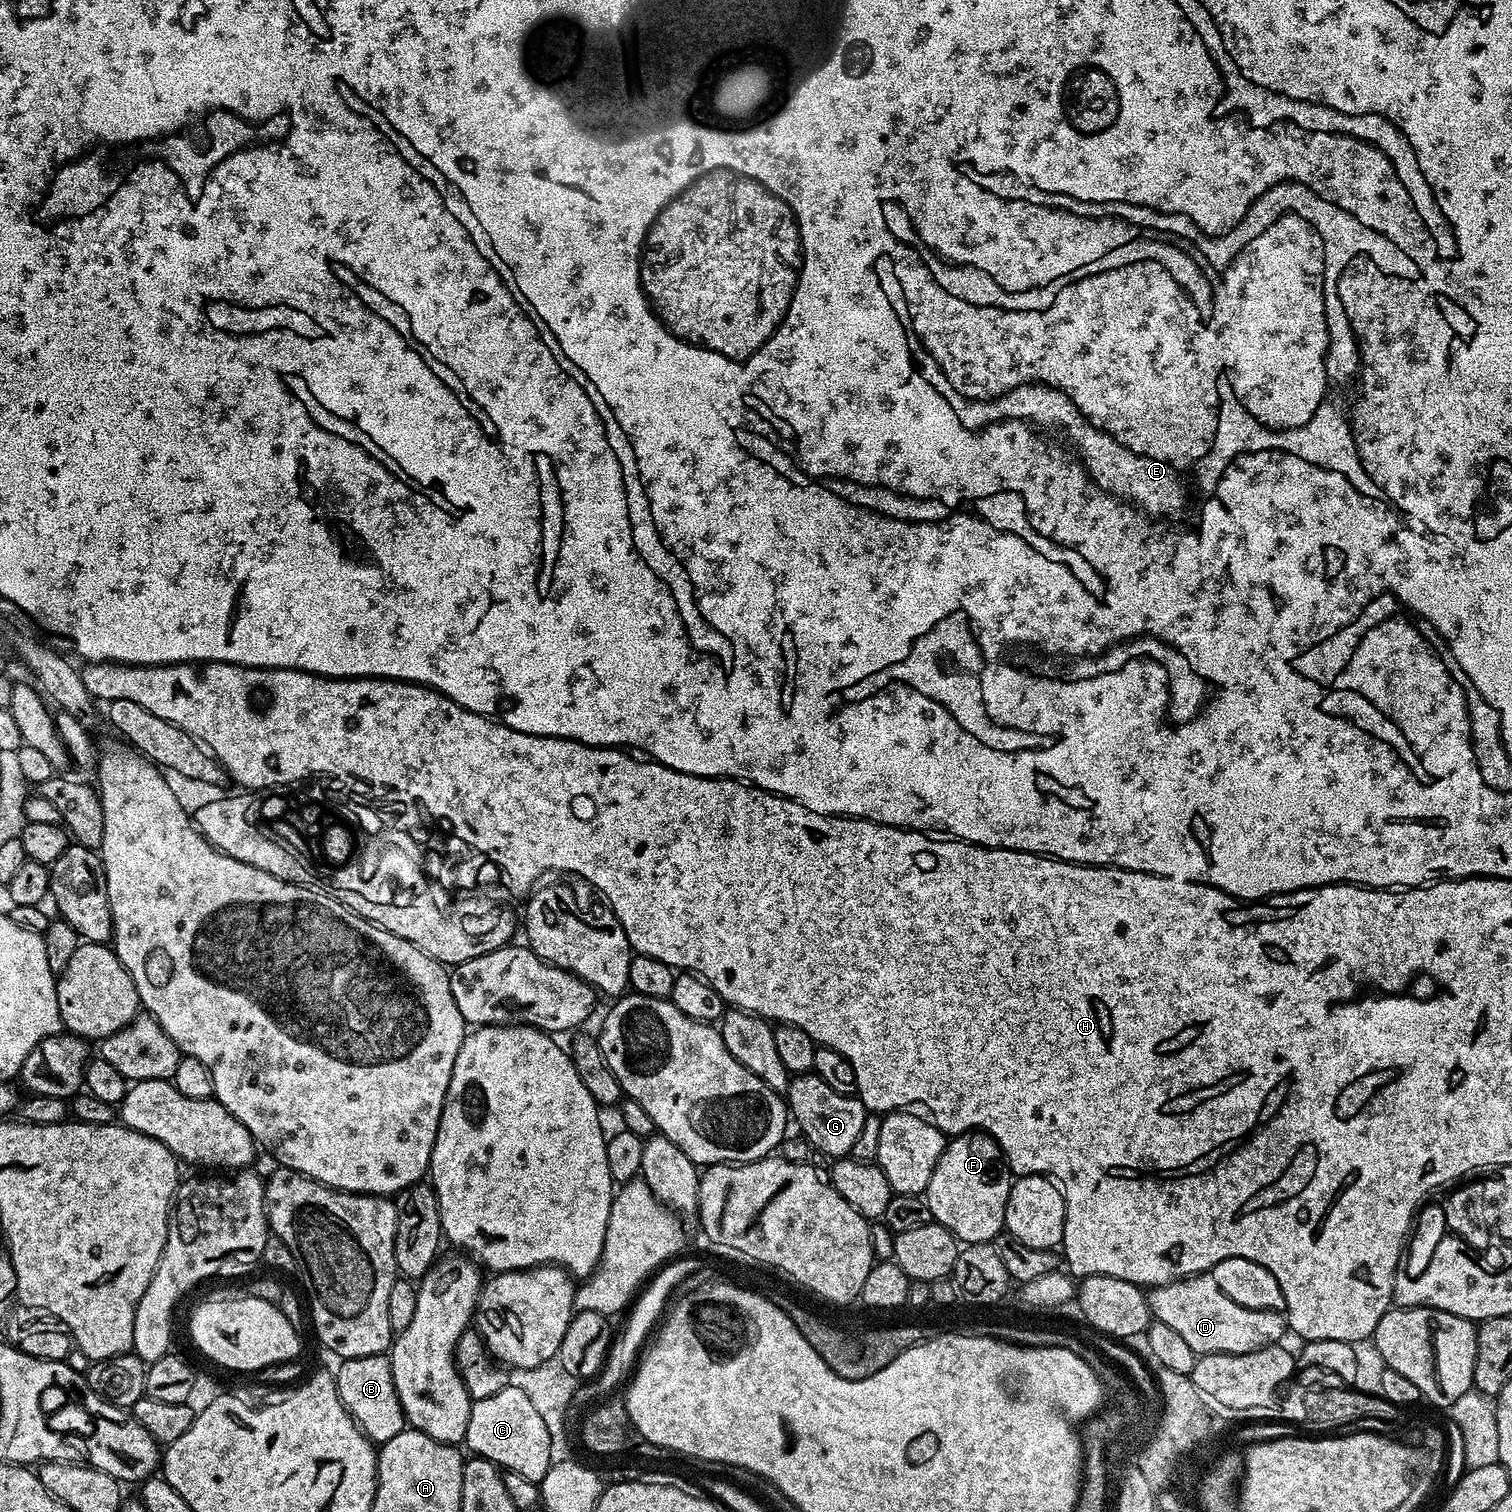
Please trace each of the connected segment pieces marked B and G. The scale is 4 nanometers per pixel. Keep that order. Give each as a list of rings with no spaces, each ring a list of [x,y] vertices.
[[[384,1354],[359,1356],[353,1360],[345,1360],[339,1366],[341,1368],[335,1369],[334,1375],[342,1402],[348,1407],[365,1436],[382,1446],[406,1427],[404,1408],[400,1404],[400,1395],[396,1393],[391,1359]]]
[[[815,1074],[793,1075],[788,1082],[786,1103],[795,1127],[797,1124],[804,1131],[805,1138],[818,1151],[825,1152],[828,1158],[844,1158],[851,1153],[854,1142],[858,1142],[858,1134],[862,1134],[862,1126],[870,1115],[859,1095],[847,1096],[846,1094],[838,1094],[838,1090],[830,1090],[830,1085],[827,1082],[822,1082],[822,1078],[818,1078]]]

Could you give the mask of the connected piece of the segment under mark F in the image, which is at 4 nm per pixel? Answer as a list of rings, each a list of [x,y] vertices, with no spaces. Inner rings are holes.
[[[969,1130],[945,1143],[942,1158],[934,1166],[926,1199],[933,1221],[951,1232],[964,1244],[987,1244],[1005,1231],[1006,1206],[1012,1189],[1013,1174],[1004,1161],[993,1136]]]

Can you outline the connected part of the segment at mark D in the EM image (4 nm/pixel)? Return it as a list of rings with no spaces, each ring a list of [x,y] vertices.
[[[1211,1274],[1186,1276],[1169,1284],[1157,1284],[1147,1289],[1146,1297],[1149,1313],[1166,1322],[1170,1330],[1186,1341],[1190,1350],[1201,1356],[1215,1352],[1253,1352],[1266,1344],[1283,1341],[1286,1336],[1286,1320],[1279,1311],[1248,1309],[1239,1305],[1218,1288]]]

